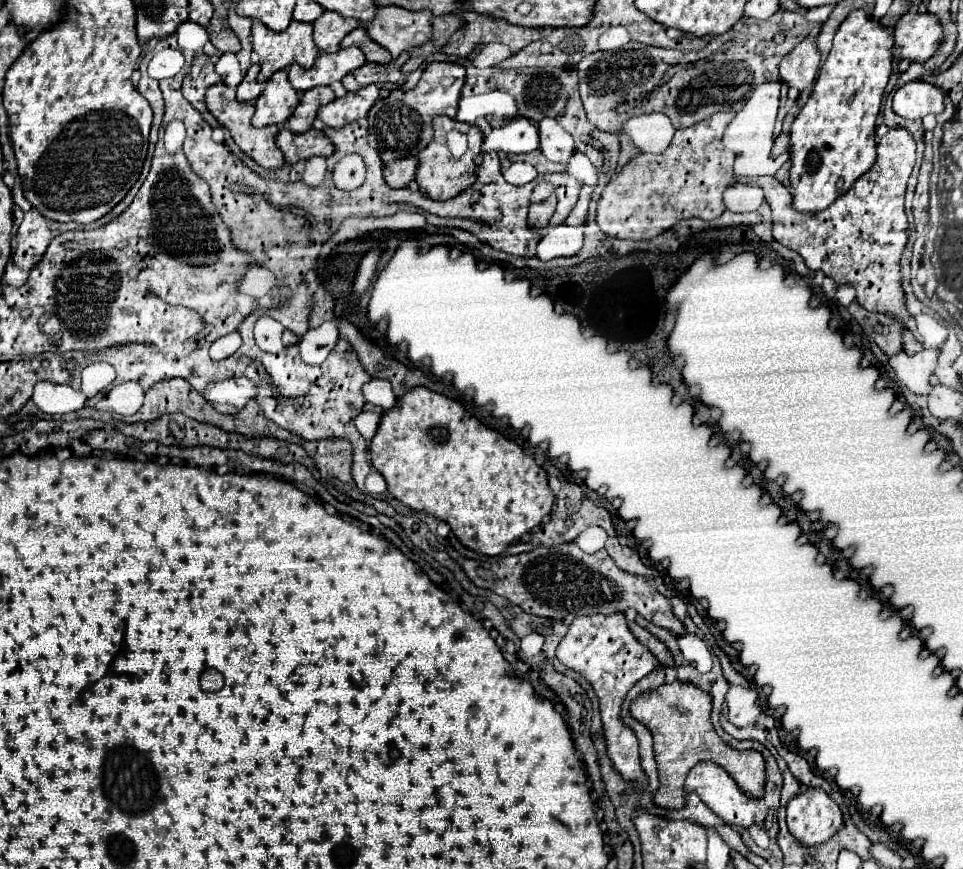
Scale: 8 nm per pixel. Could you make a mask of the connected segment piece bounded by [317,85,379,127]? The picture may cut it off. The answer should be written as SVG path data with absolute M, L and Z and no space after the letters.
M367 85L355 93L345 93L339 99L333 99L323 109L319 109L317 117L327 127L343 127L351 121L357 121L361 117L367 117L373 103L379 99L379 87Z

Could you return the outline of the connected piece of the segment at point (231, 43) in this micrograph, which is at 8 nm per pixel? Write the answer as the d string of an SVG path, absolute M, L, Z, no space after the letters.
M211 3L211 5L215 7L213 19L207 25L207 33L209 33L211 43L223 53L239 53L241 43L239 43L237 35L231 31L231 27L227 23L229 3Z

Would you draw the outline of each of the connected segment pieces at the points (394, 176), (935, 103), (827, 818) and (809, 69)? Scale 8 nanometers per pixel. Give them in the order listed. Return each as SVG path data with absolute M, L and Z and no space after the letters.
M405 157L405 159L397 159L389 165L385 165L385 181L389 187L393 189L401 189L401 187L409 187L409 183L415 179L415 171L417 171L419 161L415 157Z
M909 81L899 87L893 95L893 111L905 119L923 119L925 115L941 113L943 111L943 91L927 81Z
M805 789L787 803L789 833L803 845L829 841L841 825L841 809L823 789Z
M801 41L793 51L789 51L779 65L779 79L787 87L805 91L813 85L819 69L819 49L813 41Z

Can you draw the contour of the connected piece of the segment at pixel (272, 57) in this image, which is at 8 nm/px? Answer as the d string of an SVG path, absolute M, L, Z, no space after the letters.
M253 21L251 33L253 33L253 51L259 55L259 65L261 65L261 71L257 75L259 83L267 81L275 71L287 69L291 63L299 63L303 69L309 69L315 63L315 59L319 57L319 47L315 47L313 25L311 23L291 21L291 25L285 31L275 33L275 31L267 29L263 23Z

